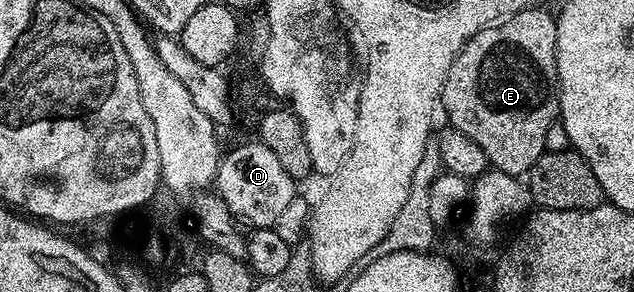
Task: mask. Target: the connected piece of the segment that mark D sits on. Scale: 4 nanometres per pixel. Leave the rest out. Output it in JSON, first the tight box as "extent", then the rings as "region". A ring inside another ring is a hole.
{"extent":[214,140,297,228],"region":[[[258,140],[247,142],[244,146],[235,146],[228,154],[226,151],[222,155],[214,185],[219,197],[236,219],[244,223],[252,222],[250,225],[255,228],[274,227],[278,216],[297,196],[296,179],[291,178],[285,168],[281,168],[277,156],[273,156],[266,144]]]}

